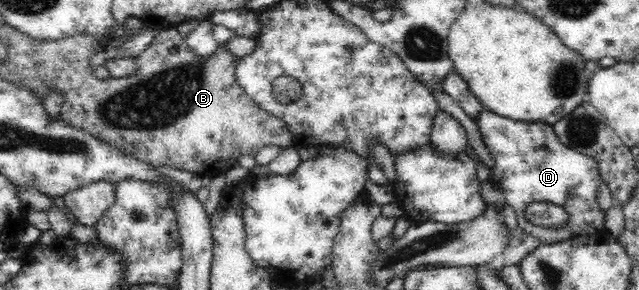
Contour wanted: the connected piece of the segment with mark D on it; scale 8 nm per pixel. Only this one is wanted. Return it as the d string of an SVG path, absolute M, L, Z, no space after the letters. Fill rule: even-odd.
M485 109L475 117L475 121L482 133L483 143L493 159L492 180L503 192L506 203L515 210L518 225L526 234L538 237L541 244L548 244L557 243L575 234L594 235L605 228L606 213L597 203L597 188L601 181L601 174L597 160L593 156L585 155L561 143L549 123L526 123L525 120L514 120ZM534 202L551 203L565 209L569 214L567 224L560 229L532 224L525 218L525 209Z

